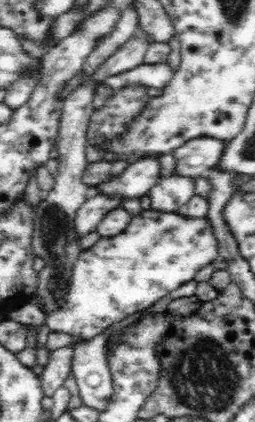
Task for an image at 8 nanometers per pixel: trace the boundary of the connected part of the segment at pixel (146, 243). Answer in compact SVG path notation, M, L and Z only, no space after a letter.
M152 209L142 211L139 215L135 216L130 226L126 228L126 231L114 236L100 235L94 244L91 244L89 247L86 247L85 250L80 251L80 254L78 255L74 265L72 285L70 286L71 290L66 298L66 304L64 304L64 308L62 308L62 310L56 310L54 314L47 316L45 323L49 326L52 332L66 332L74 336L78 336L78 338L82 338L82 340L88 340L97 332L102 332L102 330L110 326L110 324L120 321L126 318L126 316L137 311L148 308L150 305L165 297L170 292L176 290L182 284L192 280L197 270L215 260L215 254L216 249L214 235L212 234L210 222L207 220L207 218L186 219L172 212L160 212Z

